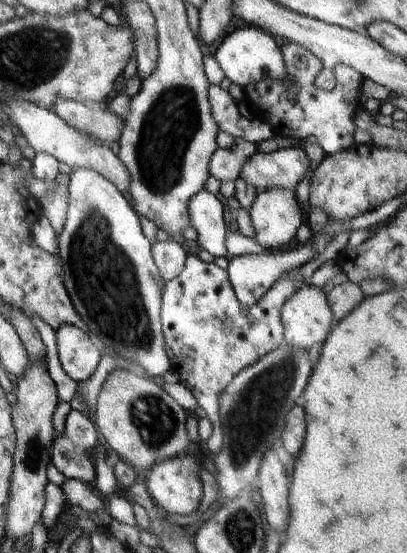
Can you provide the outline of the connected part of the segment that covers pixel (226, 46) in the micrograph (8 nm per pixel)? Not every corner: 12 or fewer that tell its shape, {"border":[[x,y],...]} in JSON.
{"border":[[248,26],[213,57],[232,84],[290,86],[278,40]]}

